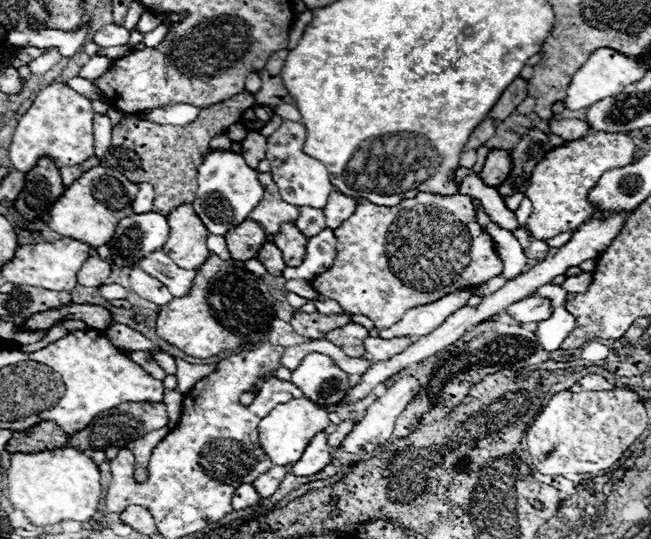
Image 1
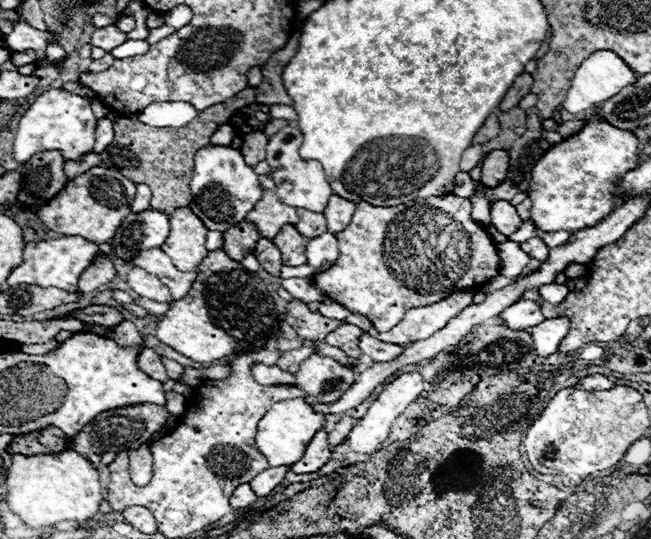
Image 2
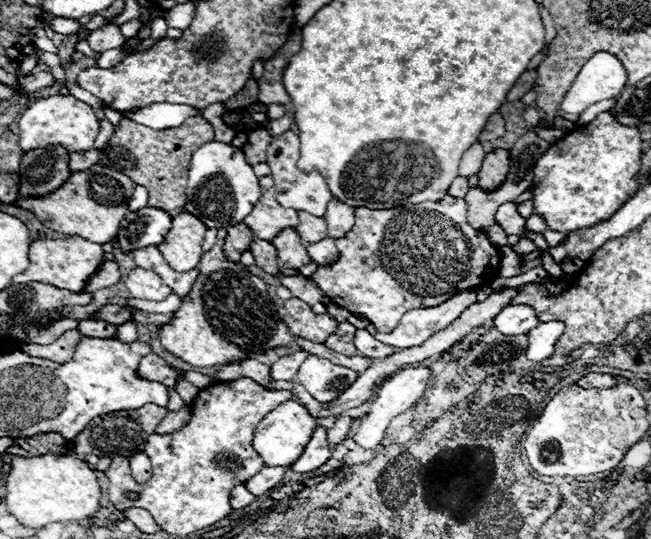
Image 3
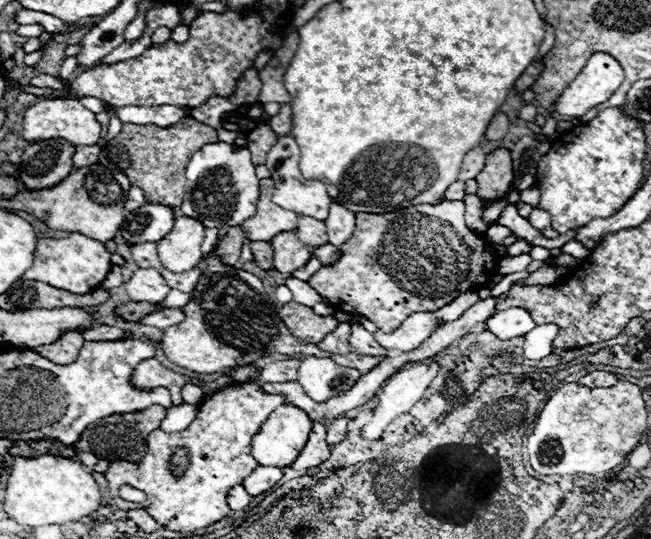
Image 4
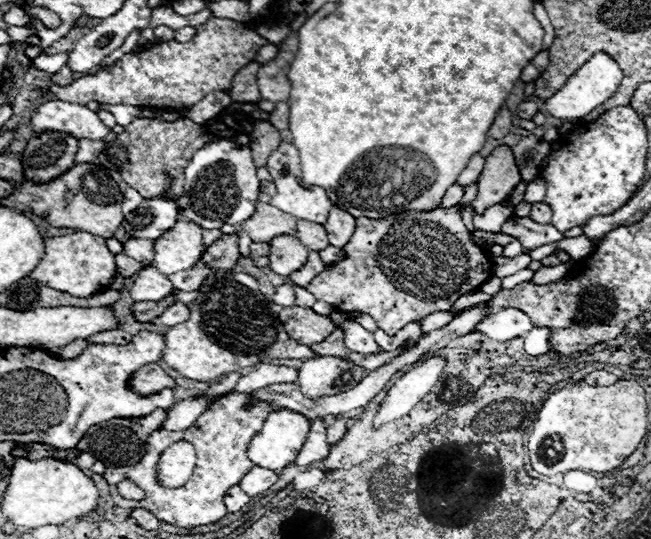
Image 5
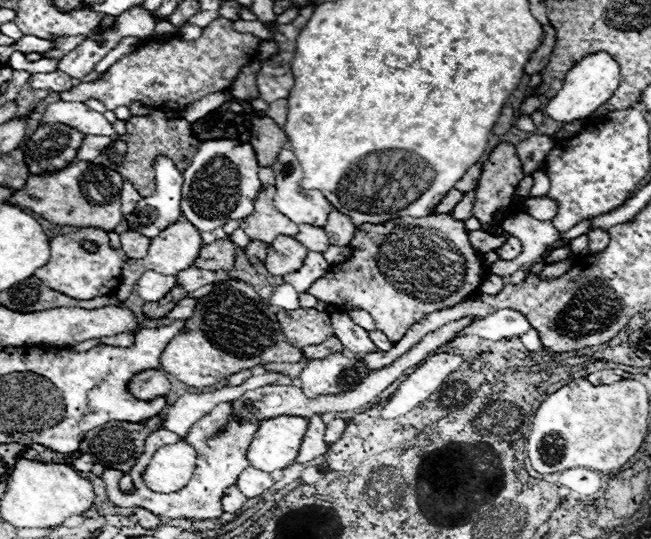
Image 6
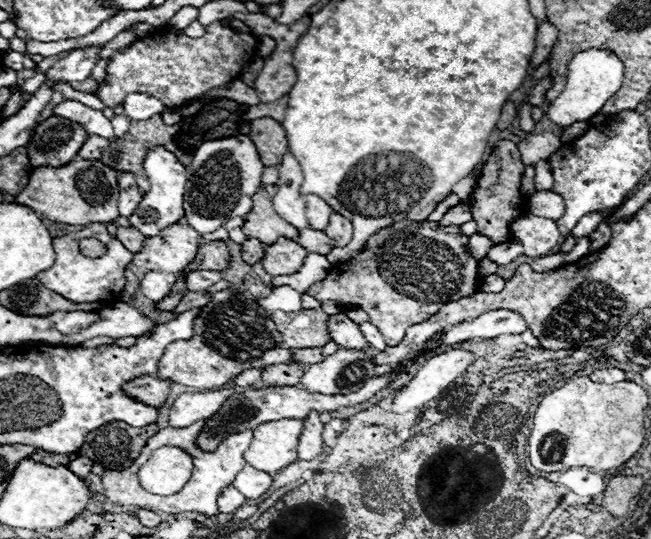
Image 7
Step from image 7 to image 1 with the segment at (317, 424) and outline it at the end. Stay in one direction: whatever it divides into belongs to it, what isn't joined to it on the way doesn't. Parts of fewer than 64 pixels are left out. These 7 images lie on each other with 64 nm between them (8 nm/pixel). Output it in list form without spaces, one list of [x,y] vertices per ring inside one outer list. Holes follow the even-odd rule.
[[[318,432],[310,440],[302,458],[296,464],[292,464],[290,472],[296,476],[312,476],[320,472],[326,464],[330,464],[330,446],[326,442],[326,432]]]

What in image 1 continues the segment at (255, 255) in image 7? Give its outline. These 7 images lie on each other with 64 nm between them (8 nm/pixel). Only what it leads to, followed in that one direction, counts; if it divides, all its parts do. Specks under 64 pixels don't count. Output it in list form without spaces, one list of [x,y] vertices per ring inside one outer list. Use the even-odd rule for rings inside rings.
[[[264,242],[260,252],[258,252],[258,260],[264,264],[264,268],[274,274],[274,276],[280,276],[282,270],[286,268],[284,260],[282,260],[282,252],[276,248],[276,244],[272,242]]]

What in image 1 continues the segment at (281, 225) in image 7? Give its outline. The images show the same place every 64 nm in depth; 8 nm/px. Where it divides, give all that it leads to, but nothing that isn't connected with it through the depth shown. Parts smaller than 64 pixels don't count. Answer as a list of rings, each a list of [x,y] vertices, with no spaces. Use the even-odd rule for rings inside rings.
[[[268,172],[258,174],[258,180],[260,180],[260,184],[264,184],[264,196],[262,196],[260,204],[252,210],[252,216],[248,216],[248,218],[258,222],[264,228],[264,232],[272,236],[280,230],[280,224],[294,222],[298,218],[298,208],[280,198],[278,188]]]

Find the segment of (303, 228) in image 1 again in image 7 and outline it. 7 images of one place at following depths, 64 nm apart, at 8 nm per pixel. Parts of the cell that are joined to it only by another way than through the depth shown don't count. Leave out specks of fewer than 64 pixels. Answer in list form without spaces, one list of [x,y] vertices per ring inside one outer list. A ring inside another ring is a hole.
[[[302,230],[298,236],[298,244],[308,252],[320,252],[324,256],[334,248],[334,242],[324,232],[316,230]]]

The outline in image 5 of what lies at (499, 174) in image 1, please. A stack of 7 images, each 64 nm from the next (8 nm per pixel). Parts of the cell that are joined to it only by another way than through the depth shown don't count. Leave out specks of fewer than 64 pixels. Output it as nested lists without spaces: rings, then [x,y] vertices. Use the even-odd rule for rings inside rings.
[[[506,144],[494,148],[478,178],[478,196],[472,202],[474,212],[484,214],[486,208],[508,200],[520,180],[522,178],[512,148]]]

